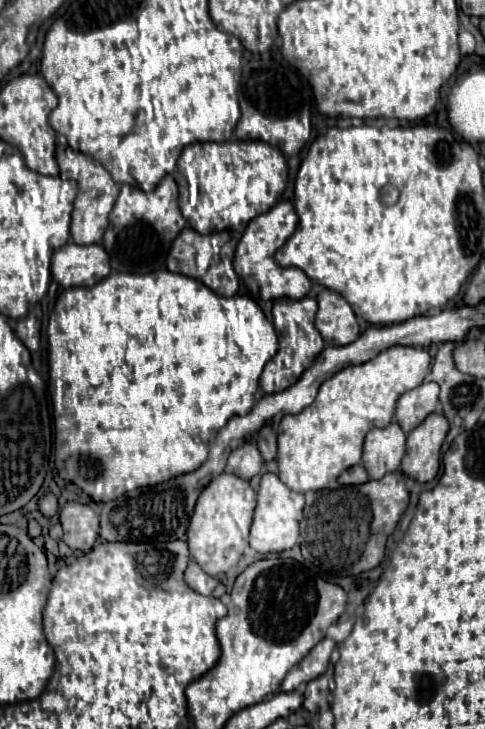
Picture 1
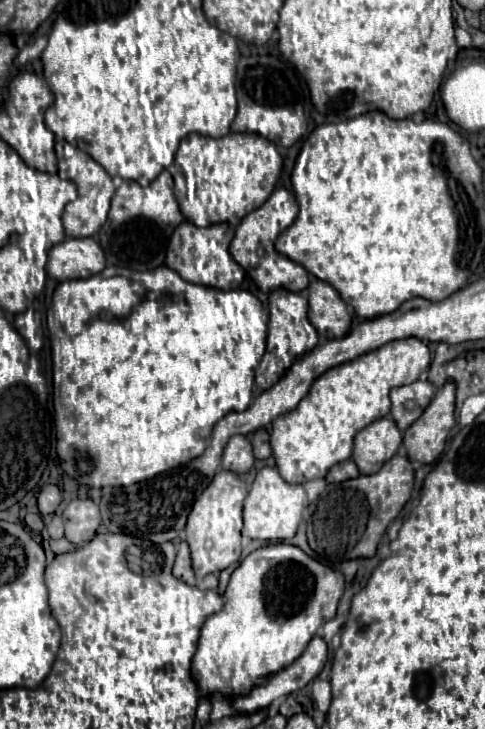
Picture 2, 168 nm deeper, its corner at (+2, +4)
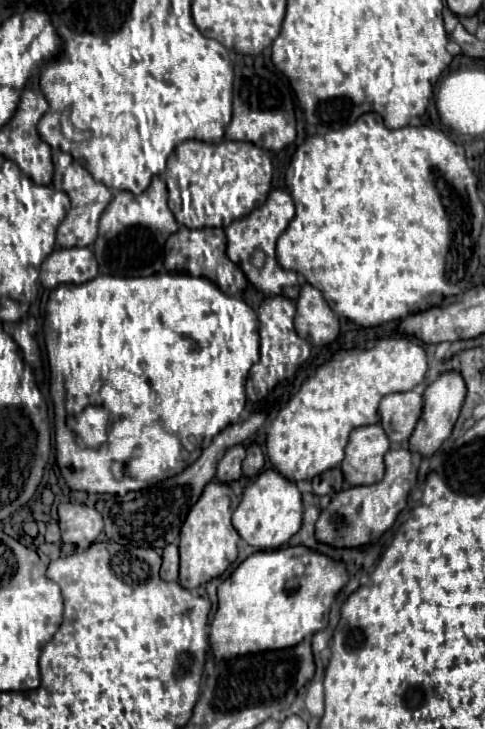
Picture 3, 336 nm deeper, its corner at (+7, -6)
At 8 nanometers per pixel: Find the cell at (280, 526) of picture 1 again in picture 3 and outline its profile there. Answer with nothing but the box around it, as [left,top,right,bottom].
[233,469,303,549]

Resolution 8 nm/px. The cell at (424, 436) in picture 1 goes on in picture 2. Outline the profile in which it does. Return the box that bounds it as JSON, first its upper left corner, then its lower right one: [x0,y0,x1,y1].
[404,381,454,463]

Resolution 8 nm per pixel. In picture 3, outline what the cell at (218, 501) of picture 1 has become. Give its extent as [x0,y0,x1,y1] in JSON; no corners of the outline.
[179,483,239,589]

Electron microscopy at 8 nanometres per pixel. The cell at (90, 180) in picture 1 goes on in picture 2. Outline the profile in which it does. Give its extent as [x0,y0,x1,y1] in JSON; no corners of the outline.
[58,143,114,237]

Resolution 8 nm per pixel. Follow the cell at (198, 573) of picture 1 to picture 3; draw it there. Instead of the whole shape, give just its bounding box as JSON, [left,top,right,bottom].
[161,545,179,581]

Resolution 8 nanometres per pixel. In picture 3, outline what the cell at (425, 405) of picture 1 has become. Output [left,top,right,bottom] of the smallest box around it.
[379,391,423,443]

